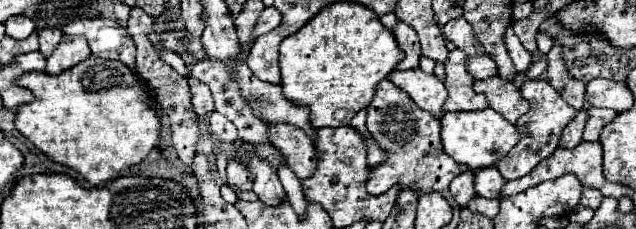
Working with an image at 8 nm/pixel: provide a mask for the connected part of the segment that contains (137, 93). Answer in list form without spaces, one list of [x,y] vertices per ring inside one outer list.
[[[88,57],[56,77],[24,73],[18,85],[32,91],[34,101],[18,107],[16,129],[50,161],[74,169],[94,187],[138,165],[158,145],[160,115],[148,107],[144,83],[118,61]]]

